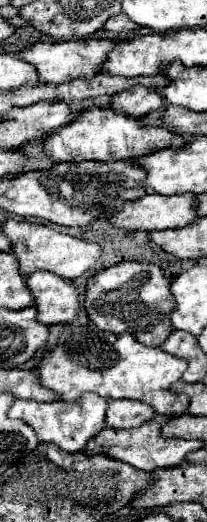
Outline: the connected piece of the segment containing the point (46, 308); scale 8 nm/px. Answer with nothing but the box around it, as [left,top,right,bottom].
[26,271,80,325]

